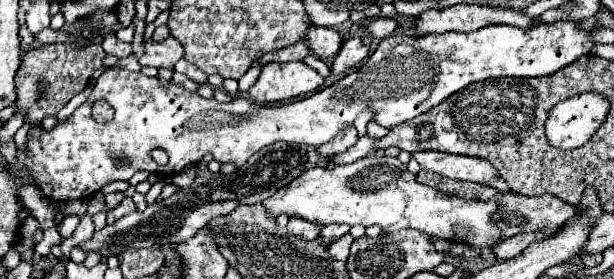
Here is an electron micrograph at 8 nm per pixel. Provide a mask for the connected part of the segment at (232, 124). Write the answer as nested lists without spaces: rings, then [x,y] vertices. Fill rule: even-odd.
[[[557,21],[557,23],[551,23],[551,25],[539,25],[539,27],[529,27],[529,29],[519,29],[519,27],[513,27],[513,25],[499,25],[499,27],[493,25],[493,27],[477,29],[477,31],[473,31],[473,33],[457,33],[457,31],[449,31],[449,33],[441,33],[441,35],[429,33],[429,35],[423,35],[423,37],[391,35],[391,37],[387,37],[387,39],[381,39],[379,45],[377,45],[377,49],[375,49],[375,53],[373,53],[373,55],[371,55],[371,57],[369,57],[369,59],[367,59],[357,71],[345,75],[341,81],[337,81],[337,83],[333,83],[331,87],[325,87],[325,89],[313,93],[311,97],[299,99],[299,101],[295,101],[295,103],[275,105],[275,107],[265,107],[265,105],[259,105],[259,103],[251,103],[251,99],[241,97],[241,95],[235,97],[235,99],[229,101],[229,103],[219,103],[219,101],[215,101],[215,99],[203,99],[203,97],[197,95],[197,93],[185,91],[183,87],[179,87],[179,85],[175,85],[175,83],[173,83],[169,89],[165,89],[165,87],[161,87],[161,83],[159,83],[157,77],[147,77],[147,75],[143,75],[143,73],[133,73],[133,71],[127,71],[127,69],[107,69],[107,71],[95,81],[89,99],[87,99],[81,107],[77,107],[75,113],[73,113],[67,121],[61,121],[61,123],[59,123],[53,131],[49,131],[49,133],[45,131],[45,133],[41,135],[39,141],[37,141],[37,139],[27,139],[27,153],[25,153],[25,151],[17,151],[17,157],[19,157],[19,165],[17,165],[17,169],[23,169],[23,167],[29,169],[33,181],[39,185],[39,189],[43,191],[45,197],[55,199],[55,201],[71,201],[71,199],[91,197],[91,193],[97,193],[97,191],[99,191],[103,185],[107,185],[109,181],[117,181],[117,179],[121,179],[121,181],[129,181],[129,179],[133,177],[133,173],[137,173],[137,171],[149,171],[149,173],[159,173],[159,175],[165,175],[165,173],[167,173],[167,175],[175,175],[175,173],[183,171],[185,167],[195,165],[195,163],[197,163],[199,159],[203,159],[205,155],[211,155],[211,157],[213,157],[215,161],[219,161],[219,163],[227,163],[227,161],[231,161],[231,163],[235,163],[237,167],[241,167],[241,165],[243,165],[243,163],[245,163],[255,151],[259,151],[261,147],[265,147],[265,145],[269,145],[269,143],[275,143],[275,141],[305,143],[305,145],[313,145],[313,147],[317,147],[317,145],[321,145],[321,143],[327,143],[329,139],[335,139],[335,135],[339,135],[341,131],[345,131],[345,127],[351,127],[353,121],[357,119],[357,115],[359,115],[361,111],[365,111],[365,109],[371,109],[371,111],[373,111],[373,121],[375,121],[375,123],[379,123],[379,125],[385,127],[385,129],[391,129],[391,127],[395,127],[395,125],[399,125],[399,123],[405,123],[405,121],[417,117],[419,113],[429,111],[429,109],[435,107],[437,103],[443,103],[445,97],[449,97],[449,95],[461,91],[461,89],[467,87],[469,83],[483,81],[483,79],[491,79],[491,77],[541,77],[541,75],[551,75],[551,73],[563,69],[565,65],[573,63],[573,61],[579,59],[581,55],[589,53],[591,47],[593,47],[593,43],[591,43],[589,33],[583,31],[583,29],[579,29],[579,23],[575,23],[575,21],[563,21],[563,23]],[[99,97],[105,99],[105,101],[115,109],[115,117],[113,117],[113,121],[103,123],[103,125],[101,125],[101,123],[95,123],[95,119],[91,117],[91,107],[93,107],[95,99],[99,99]],[[153,147],[163,147],[163,149],[167,151],[167,155],[169,155],[169,163],[167,163],[167,165],[161,167],[161,165],[157,165],[157,163],[149,157],[149,151],[151,151]],[[117,157],[119,157],[121,165],[115,165],[115,159],[117,159]]]

